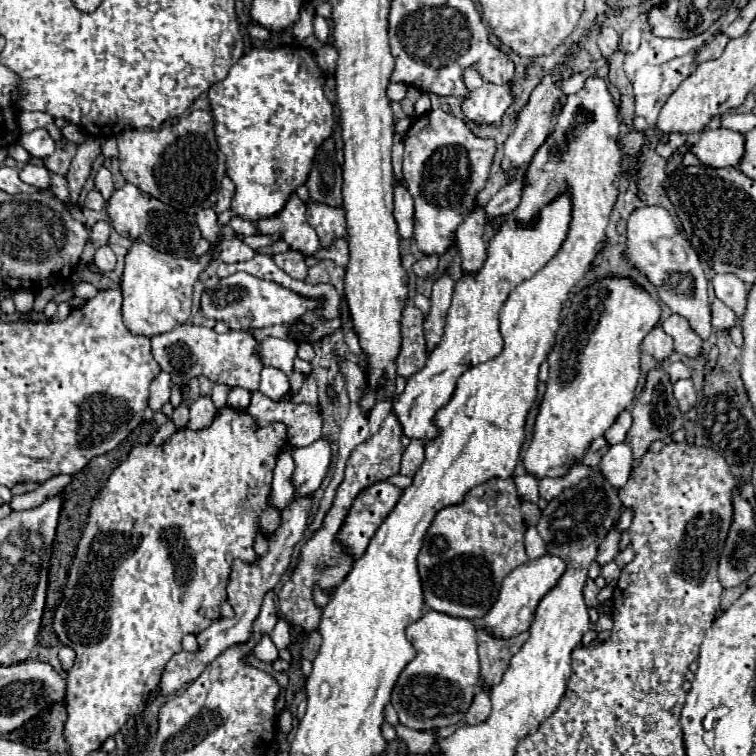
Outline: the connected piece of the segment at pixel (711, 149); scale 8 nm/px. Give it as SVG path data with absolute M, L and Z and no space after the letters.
M728 128L702 130L700 140L690 148L690 152L704 166L736 166L740 162L740 156L744 156L744 136Z

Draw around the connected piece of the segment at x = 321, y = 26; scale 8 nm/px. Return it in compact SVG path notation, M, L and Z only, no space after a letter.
M314 14L314 34L318 40L328 40L328 34L330 34L328 22L318 14Z

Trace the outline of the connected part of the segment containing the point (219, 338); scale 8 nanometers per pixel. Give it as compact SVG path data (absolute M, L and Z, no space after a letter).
M182 324L166 334L158 334L152 338L152 354L164 372L172 376L174 388L170 396L170 404L176 408L180 404L180 384L190 382L194 376L206 376L214 384L224 384L228 388L242 386L248 390L258 390L260 370L264 368L262 358L258 354L258 340L248 330L228 330L226 334L216 334L212 328Z

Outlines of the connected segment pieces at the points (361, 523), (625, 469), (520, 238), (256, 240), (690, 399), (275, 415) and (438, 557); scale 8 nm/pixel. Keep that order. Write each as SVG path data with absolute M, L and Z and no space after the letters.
M378 482L368 486L354 500L342 530L338 532L338 540L344 544L346 552L354 558L366 552L366 546L382 520L392 512L402 488L390 482Z
M624 442L610 446L610 450L602 456L598 468L606 482L610 482L614 488L622 488L632 472L632 450Z
M560 194L550 202L532 228L524 228L514 220L502 224L500 232L488 242L488 258L482 270L476 276L462 276L454 288L452 306L446 316L446 326L442 342L430 352L422 370L412 374L406 380L402 394L392 396L392 412L396 414L402 432L410 440L430 442L440 434L440 428L434 424L434 416L444 408L454 390L456 380L468 368L486 362L502 352L502 336L498 330L498 310L508 298L510 290L520 282L532 278L560 248L570 224L570 196Z
M236 234L236 238L240 238L240 240L244 240L250 248L264 248L264 246L270 246L272 242L276 242L276 240L280 240L278 236L260 236L260 234L256 234L256 236L244 236L244 234Z
M692 380L674 382L674 396L676 396L678 404L680 404L680 410L688 412L694 406L694 402L696 402L696 390L694 390Z
M262 392L252 394L252 404L244 410L258 426L282 422L290 444L310 446L322 434L320 408L312 404L292 404L286 400L270 400Z
M492 478L474 486L462 504L442 508L430 524L424 546L418 554L418 570L422 578L424 602L430 610L456 618L476 620L494 606L502 580L512 568L526 564L520 498L512 478Z

